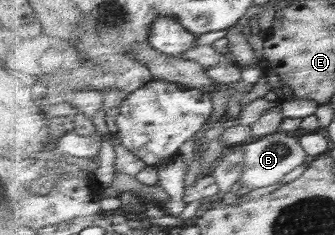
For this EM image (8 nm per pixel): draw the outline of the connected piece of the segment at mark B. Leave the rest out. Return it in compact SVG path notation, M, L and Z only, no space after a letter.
M281 130L277 133L270 134L244 144L244 153L246 153L246 168L242 172L239 182L242 186L248 188L260 188L261 185L273 184L280 182L286 174L290 174L294 168L311 161L305 148L301 145L299 137L290 136Z

